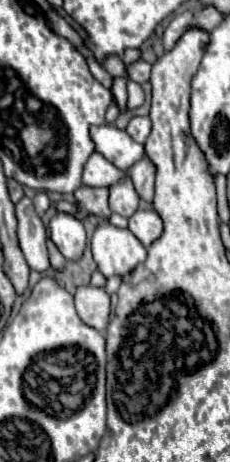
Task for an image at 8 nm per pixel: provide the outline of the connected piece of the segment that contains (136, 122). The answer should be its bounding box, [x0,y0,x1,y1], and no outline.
[127,117,151,143]

